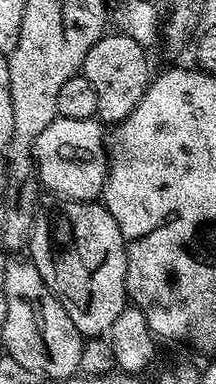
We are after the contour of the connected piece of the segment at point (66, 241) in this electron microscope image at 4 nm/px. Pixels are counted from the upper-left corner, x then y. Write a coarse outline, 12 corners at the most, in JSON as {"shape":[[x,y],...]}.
{"shape":[[50,198],[28,259],[83,337],[126,295],[126,239],[101,202]]}

